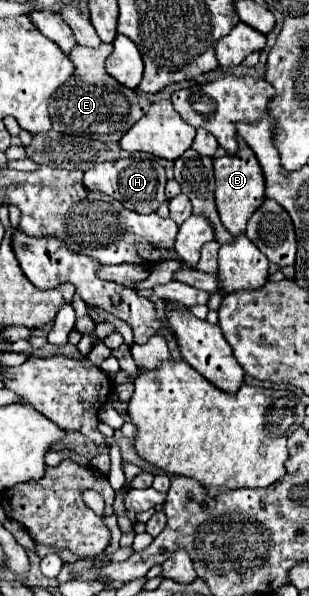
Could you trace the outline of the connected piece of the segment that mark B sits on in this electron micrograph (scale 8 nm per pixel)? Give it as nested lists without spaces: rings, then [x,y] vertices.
[[[241,138],[237,142],[239,142],[239,152],[235,156],[223,156],[215,160],[215,178],[217,178],[215,202],[217,202],[217,210],[219,210],[223,226],[233,236],[245,234],[247,220],[265,200],[265,176],[259,166],[259,160],[255,152]]]

